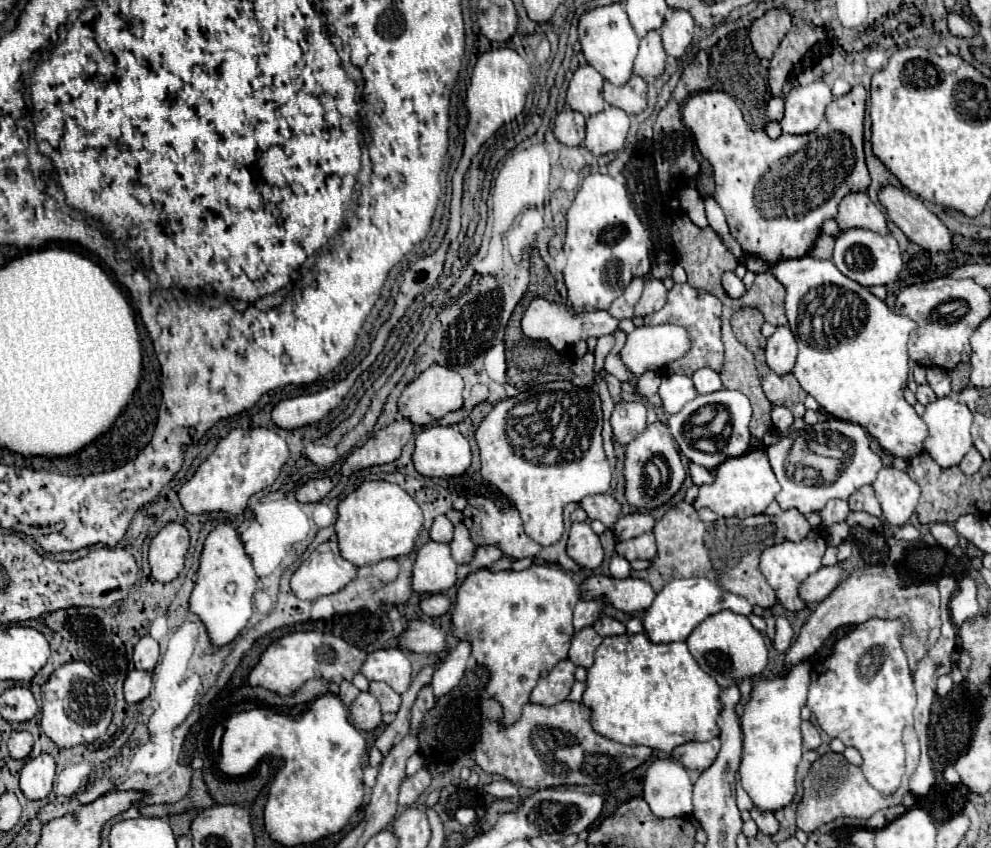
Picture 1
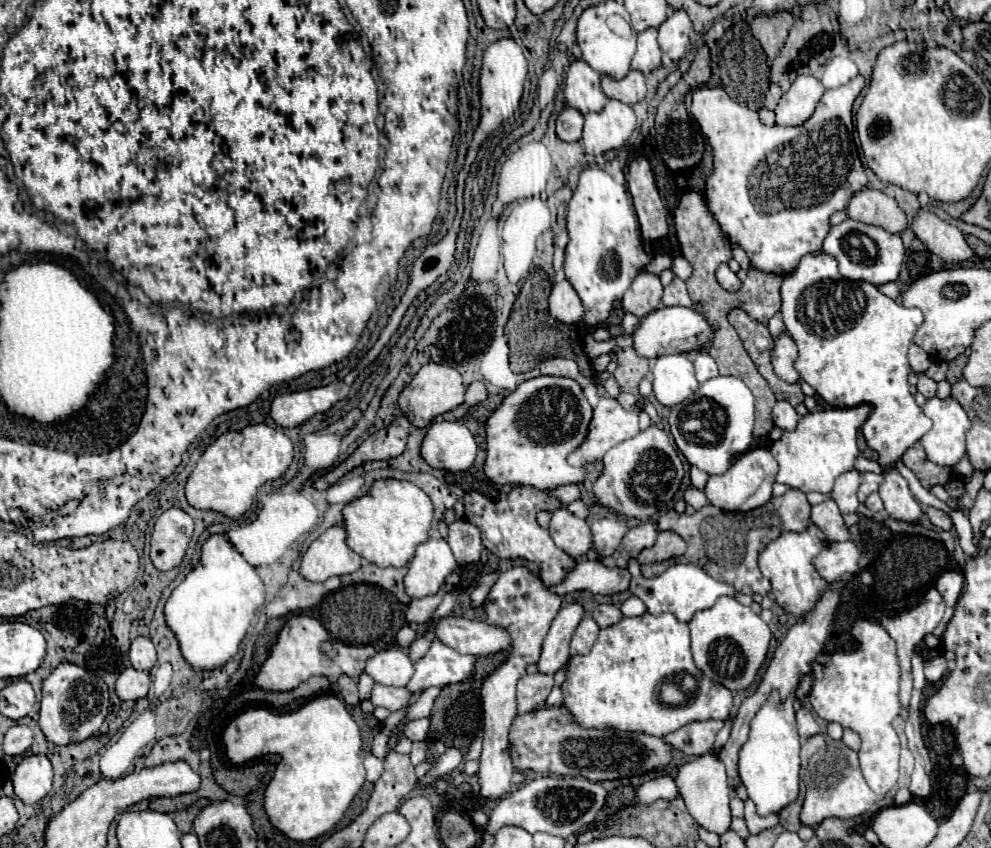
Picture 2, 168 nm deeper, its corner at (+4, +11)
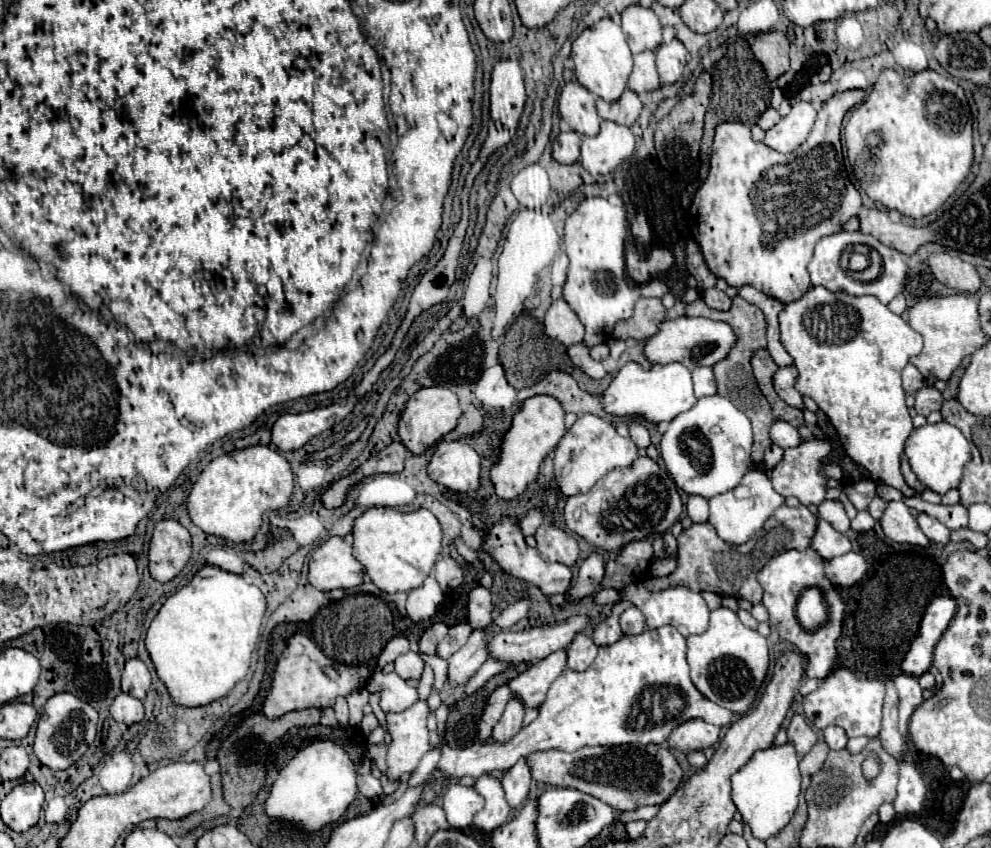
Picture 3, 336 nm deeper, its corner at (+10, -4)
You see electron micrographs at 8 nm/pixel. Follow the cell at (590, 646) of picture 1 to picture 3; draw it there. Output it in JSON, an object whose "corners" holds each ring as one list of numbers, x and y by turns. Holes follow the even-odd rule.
{"corners":[[577,634,575,640,571,642,571,646,567,648,567,656,569,656,567,666,571,670,579,670,581,672,581,670,589,668,589,664,595,660,597,646,595,646,595,642,589,636]]}

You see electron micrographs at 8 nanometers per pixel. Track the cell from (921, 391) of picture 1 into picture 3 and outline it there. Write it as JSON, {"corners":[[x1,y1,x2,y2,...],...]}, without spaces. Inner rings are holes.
{"corners":[[923,386,915,394,915,410,921,416,929,416,933,410,939,410,943,404,943,396,933,386]]}

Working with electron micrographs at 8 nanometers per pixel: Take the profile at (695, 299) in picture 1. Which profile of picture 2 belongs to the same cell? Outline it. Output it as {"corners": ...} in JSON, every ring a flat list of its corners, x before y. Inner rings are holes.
{"corners":[[673,277,671,285,665,287,665,293,663,293,663,305,683,305,683,307,691,307,691,309,697,307,697,305,689,299,689,295,687,295,685,281,681,281,679,277]]}

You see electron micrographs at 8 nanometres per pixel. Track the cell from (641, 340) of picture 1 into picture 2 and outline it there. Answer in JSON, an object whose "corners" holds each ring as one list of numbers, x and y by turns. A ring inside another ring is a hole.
{"corners":[[661,307,641,319,639,327,633,333,633,345,641,357,655,359,661,355,705,349,713,339,713,335,715,335,715,327,707,321,703,313,687,307]]}

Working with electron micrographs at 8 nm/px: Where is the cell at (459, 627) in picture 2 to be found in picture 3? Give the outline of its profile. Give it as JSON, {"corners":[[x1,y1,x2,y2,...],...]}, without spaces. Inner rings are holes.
{"corners":[[573,616,567,622,555,622,555,624,549,624,549,626,531,628,529,632,499,632,487,644,489,658,491,660,501,660,501,662,511,662,511,664,541,660,541,658,549,656,549,652,567,648,571,644,571,640,575,638,575,634,579,634,581,630,585,630,587,624,589,624,589,618,585,618,585,616]]}

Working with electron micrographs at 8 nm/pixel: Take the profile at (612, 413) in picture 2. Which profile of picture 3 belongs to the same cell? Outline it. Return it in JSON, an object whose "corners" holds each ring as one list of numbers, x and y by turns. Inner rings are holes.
{"corners":[[583,414,567,430,567,434,561,438,561,442,555,450,555,458,553,458,555,482,565,496,589,492,601,476,605,476,607,472,611,472,615,468,625,468,625,466,633,464,633,460,637,456,639,456,639,452,637,452,637,446,633,444,633,440,619,436,611,422,607,422,599,416,593,416,593,414]]}

